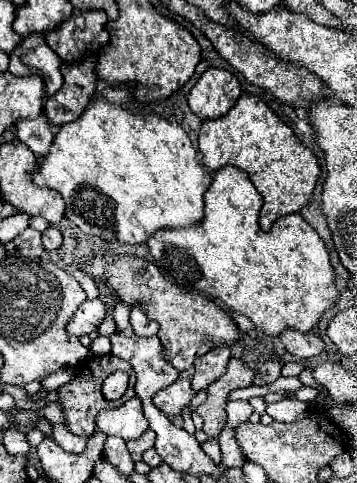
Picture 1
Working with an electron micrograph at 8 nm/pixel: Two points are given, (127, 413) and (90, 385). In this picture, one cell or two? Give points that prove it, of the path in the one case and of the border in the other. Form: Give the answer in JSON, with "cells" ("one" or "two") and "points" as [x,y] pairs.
{"cells":"two","points":[[95,430],[96,416],[99,416],[101,411],[119,408],[124,402],[136,396]]}

